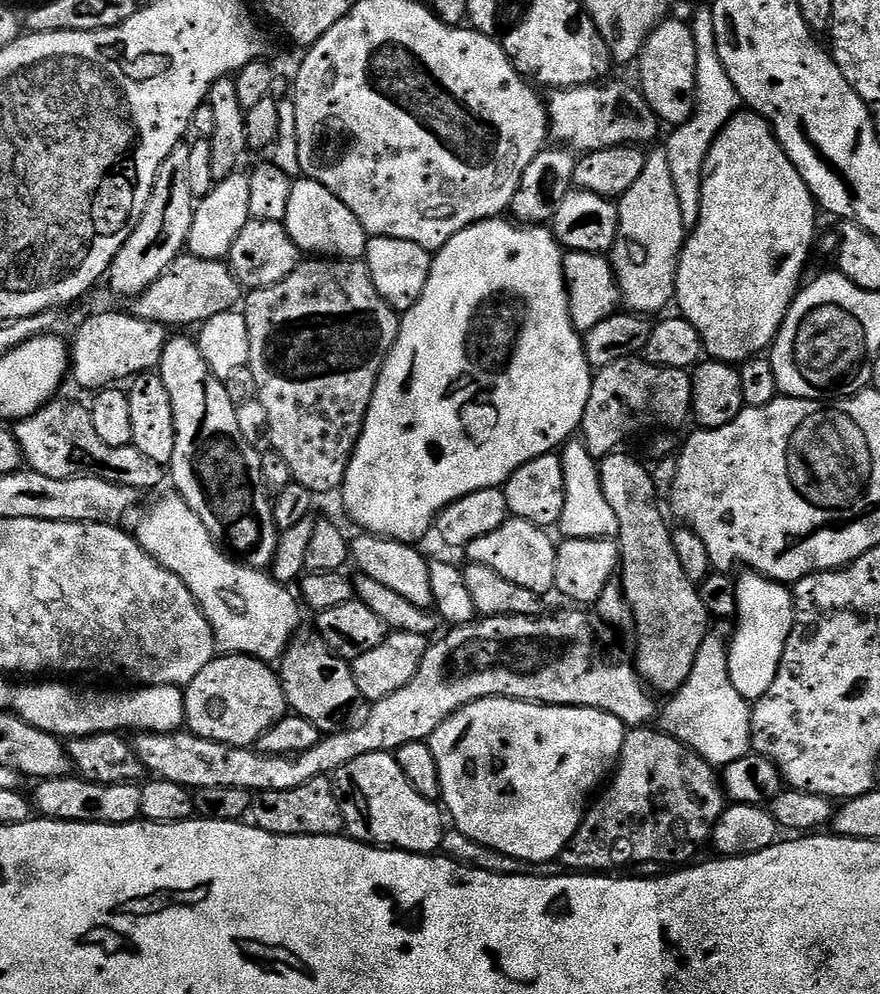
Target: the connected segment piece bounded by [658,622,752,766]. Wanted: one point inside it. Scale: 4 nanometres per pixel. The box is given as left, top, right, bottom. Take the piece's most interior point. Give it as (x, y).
(706, 714)

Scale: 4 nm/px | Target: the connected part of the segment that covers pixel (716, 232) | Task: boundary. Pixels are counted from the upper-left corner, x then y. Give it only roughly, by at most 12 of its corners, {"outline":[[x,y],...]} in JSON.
{"outline":[[771,124],[714,138],[675,307],[739,366],[780,333],[818,244]]}

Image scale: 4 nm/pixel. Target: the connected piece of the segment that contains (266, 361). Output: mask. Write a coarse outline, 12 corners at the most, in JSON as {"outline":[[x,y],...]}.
{"outline":[[363,260],[242,311],[271,451],[339,493],[401,317]]}

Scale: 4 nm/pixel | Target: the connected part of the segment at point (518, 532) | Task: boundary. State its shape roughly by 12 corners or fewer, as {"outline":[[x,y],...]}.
{"outline":[[509,518],[466,549],[473,564],[542,597],[557,541]]}

